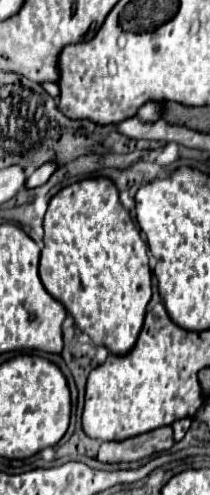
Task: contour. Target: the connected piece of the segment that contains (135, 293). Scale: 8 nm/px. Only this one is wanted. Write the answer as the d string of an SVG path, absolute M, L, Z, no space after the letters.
M97 177L97 179L83 179L79 183L73 183L65 189L61 189L51 201L49 201L49 209L47 209L47 215L45 215L45 237L43 237L43 249L41 249L41 263L39 263L39 277L47 289L47 293L51 297L55 297L57 301L61 301L67 309L67 313L75 319L75 325L89 335L89 339L93 341L93 345L103 345L107 347L113 355L125 355L133 349L135 341L137 341L137 335L143 327L143 319L145 319L145 307L151 299L151 271L149 271L149 265L147 265L147 245L143 243L141 239L141 233L139 229L135 227L135 223L131 221L131 215L129 211L119 203L119 191L117 187L113 185L111 179L107 177Z

